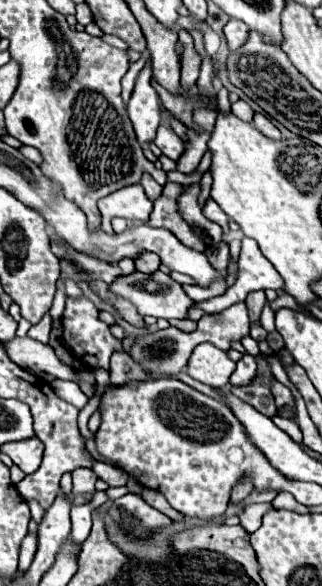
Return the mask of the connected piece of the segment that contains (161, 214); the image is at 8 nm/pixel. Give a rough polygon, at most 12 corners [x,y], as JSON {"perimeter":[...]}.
{"perimeter":[[166,182],[150,214],[162,226],[176,238],[204,252],[208,244],[178,210],[182,184]]}

